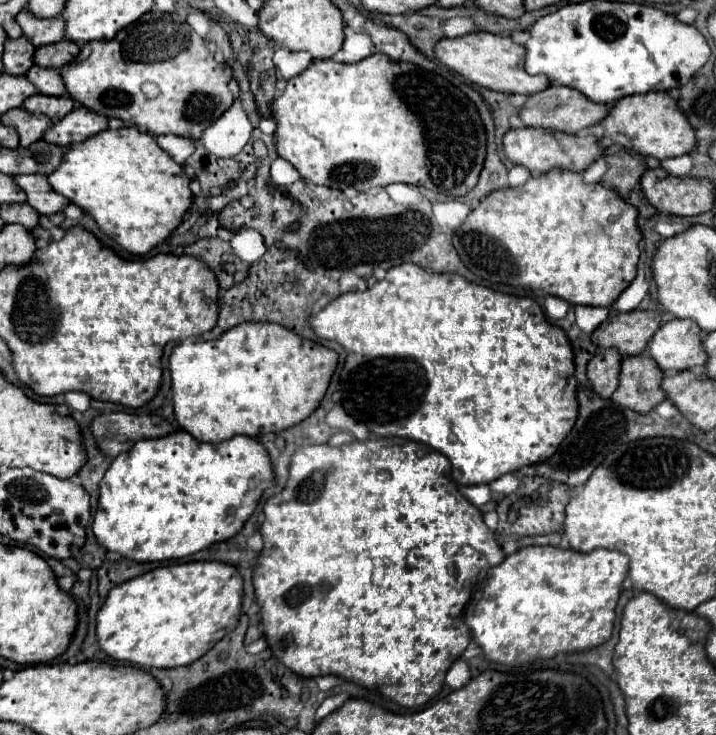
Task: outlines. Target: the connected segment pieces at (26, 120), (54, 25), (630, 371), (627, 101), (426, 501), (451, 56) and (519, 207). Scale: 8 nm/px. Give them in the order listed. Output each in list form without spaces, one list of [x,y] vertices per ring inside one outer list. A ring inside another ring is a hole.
[[[11,109],[7,111],[3,117],[1,117],[3,123],[15,127],[19,131],[19,137],[21,137],[21,147],[29,147],[31,143],[39,141],[47,127],[53,125],[53,121],[43,115],[43,113],[27,113],[25,109]]]
[[[21,11],[17,15],[17,23],[21,25],[23,35],[29,37],[35,47],[57,43],[65,37],[65,21],[61,17],[39,19],[31,15],[31,11]]]
[[[647,353],[637,357],[625,357],[619,373],[619,387],[613,393],[613,401],[621,407],[631,407],[639,413],[649,413],[661,401],[667,399],[661,389],[663,371]]]
[[[651,91],[645,95],[629,95],[617,101],[611,107],[611,113],[601,121],[605,127],[603,141],[617,143],[629,151],[637,151],[641,155],[653,155],[657,159],[679,157],[691,153],[697,145],[695,129],[691,127],[685,113],[679,109],[677,99],[673,99],[665,91]]]
[[[401,437],[351,441],[339,447],[307,445],[295,451],[289,467],[287,487],[279,495],[267,499],[263,511],[265,521],[259,531],[265,547],[253,573],[253,585],[257,603],[261,607],[263,635],[269,641],[273,655],[293,673],[303,677],[337,675],[367,689],[375,689],[377,685],[385,699],[391,699],[403,707],[423,707],[433,695],[437,695],[443,687],[445,673],[463,655],[471,641],[471,631],[463,619],[463,609],[471,599],[471,591],[477,579],[483,579],[491,567],[505,559],[501,545],[495,541],[495,533],[483,521],[483,513],[461,495],[459,485],[453,481],[449,459],[425,443]]]
[[[487,31],[469,33],[463,37],[455,37],[455,39],[441,39],[435,47],[435,53],[437,53],[437,59],[445,67],[457,71],[471,83],[493,89],[493,91],[503,91],[503,93],[521,91],[525,95],[533,95],[551,85],[549,79],[545,79],[545,75],[533,77],[533,75],[527,75],[527,71],[523,71],[525,47],[513,43],[511,37],[503,37],[503,35],[487,33]]]
[[[555,169],[539,177],[531,177],[523,187],[499,189],[481,199],[479,207],[475,207],[465,223],[455,231],[453,245],[461,261],[475,275],[499,275],[509,285],[541,289],[569,301],[571,305],[611,307],[637,277],[641,239],[643,235],[637,227],[637,207],[601,183],[585,183],[581,173]]]

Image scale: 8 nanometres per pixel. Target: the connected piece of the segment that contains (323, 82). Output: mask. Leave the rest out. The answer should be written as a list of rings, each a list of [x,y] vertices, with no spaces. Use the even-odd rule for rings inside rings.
[[[379,53],[369,55],[359,63],[337,63],[333,59],[327,59],[327,61],[315,59],[309,69],[305,69],[301,75],[289,79],[283,95],[277,97],[273,103],[273,117],[277,119],[275,137],[277,137],[279,157],[291,161],[305,181],[311,181],[315,185],[325,185],[331,189],[339,189],[339,191],[345,191],[347,187],[353,187],[357,191],[367,191],[371,187],[385,187],[391,183],[407,183],[407,185],[421,185],[425,189],[445,193],[449,197],[465,197],[477,185],[479,173],[483,169],[485,155],[487,155],[487,135],[485,135],[483,121],[479,117],[475,103],[469,101],[461,89],[457,89],[453,83],[449,83],[445,77],[441,77],[437,73],[425,71],[425,69],[411,65],[411,63],[391,61],[391,59],[387,59],[387,55],[379,55]]]

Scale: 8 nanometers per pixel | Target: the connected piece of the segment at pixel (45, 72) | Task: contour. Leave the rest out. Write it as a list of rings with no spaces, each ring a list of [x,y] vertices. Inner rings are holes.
[[[33,65],[31,71],[27,71],[27,79],[37,87],[39,93],[65,95],[65,83],[63,83],[61,73],[57,69],[47,69],[47,67]]]

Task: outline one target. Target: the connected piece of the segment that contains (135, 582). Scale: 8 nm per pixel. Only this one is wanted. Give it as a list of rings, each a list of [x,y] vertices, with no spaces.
[[[193,561],[157,567],[109,591],[97,613],[97,639],[109,657],[141,669],[189,665],[237,627],[241,599],[243,579],[229,563]]]

